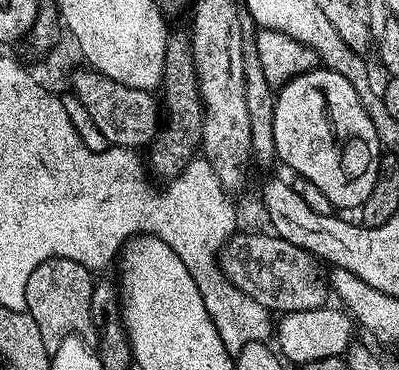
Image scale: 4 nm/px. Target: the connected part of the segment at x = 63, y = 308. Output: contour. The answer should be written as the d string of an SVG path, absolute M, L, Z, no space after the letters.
M49 258L36 268L36 272L28 280L25 311L40 327L40 336L44 336L44 348L53 352L60 348L66 338L90 340L95 337L90 307L94 283L91 271L86 270L84 264L76 264L76 260Z

